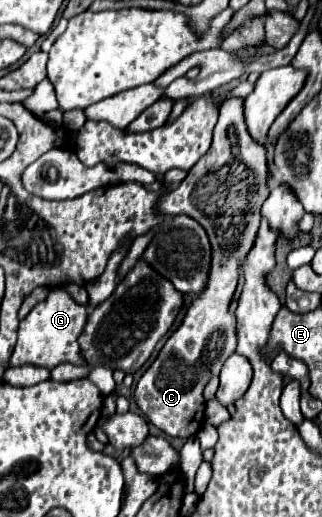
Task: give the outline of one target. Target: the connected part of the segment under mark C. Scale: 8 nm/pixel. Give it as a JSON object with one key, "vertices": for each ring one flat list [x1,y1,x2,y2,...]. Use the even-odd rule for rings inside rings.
{"vertices":[[227,98,219,108,219,120,213,132,209,152,189,170,187,178,157,202,161,214,187,214,195,218,209,234,213,246,211,272,205,292,189,306,183,324,171,334,155,362,145,370,135,388,135,402,143,416,169,436,189,438,207,420,213,426,227,422,231,416,217,400,203,400,205,384,221,372,225,360,235,352,235,316,229,314,229,302,237,286,239,264,253,246,261,204,267,198,267,158,265,148,255,142,243,120,243,100]]}

